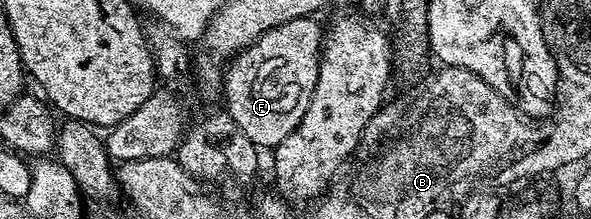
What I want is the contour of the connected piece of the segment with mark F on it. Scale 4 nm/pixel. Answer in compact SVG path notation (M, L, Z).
M319 18L286 21L270 28L231 60L222 71L223 106L257 148L275 149L302 121L318 81L325 28Z

